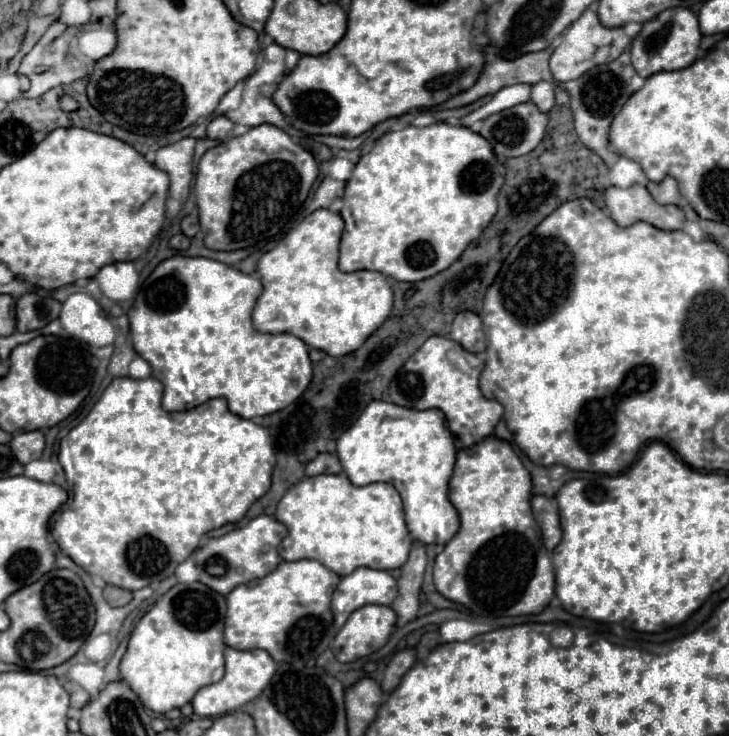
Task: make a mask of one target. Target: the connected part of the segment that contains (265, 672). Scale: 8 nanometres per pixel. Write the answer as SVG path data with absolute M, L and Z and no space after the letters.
M225 648L225 676L219 682L209 684L207 688L201 688L195 694L195 698L191 700L193 710L197 716L209 716L209 718L235 712L243 704L255 700L263 692L263 688L271 682L273 674L275 674L275 662L265 650L241 652L235 648Z

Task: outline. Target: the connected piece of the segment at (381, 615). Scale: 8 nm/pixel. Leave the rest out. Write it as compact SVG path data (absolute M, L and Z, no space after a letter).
M369 604L355 610L333 642L333 654L339 662L353 662L383 648L391 636L397 616L389 606Z

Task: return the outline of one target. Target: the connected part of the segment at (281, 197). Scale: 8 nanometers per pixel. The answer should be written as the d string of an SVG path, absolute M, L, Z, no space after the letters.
M261 124L243 136L229 138L213 146L201 156L195 178L195 198L199 208L199 224L205 234L205 246L211 250L243 250L279 242L295 224L295 216L309 196L317 174L319 170L315 158L277 126Z

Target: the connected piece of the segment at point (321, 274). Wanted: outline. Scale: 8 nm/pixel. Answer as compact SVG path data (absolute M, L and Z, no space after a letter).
M315 210L315 212L309 214L301 224L297 224L273 250L269 250L267 254L263 254L263 258L259 260L259 266L257 266L257 272L259 272L261 282L263 282L263 294L259 296L259 300L257 300L255 308L253 308L253 326L255 326L257 332L269 332L269 334L289 332L289 334L301 338L307 346L311 346L311 348L315 348L315 350L323 350L323 352L327 352L329 356L345 356L345 354L351 354L353 350L357 350L357 348L369 338L369 334L373 334L373 332L387 320L387 316L391 314L391 308L393 308L393 290L391 290L387 278L385 278L381 272L371 272L371 270L351 272L351 274L341 272L339 266L337 266L341 232L343 232L343 218L341 218L341 214L331 212L331 210Z

